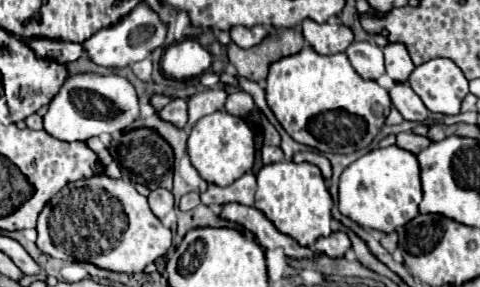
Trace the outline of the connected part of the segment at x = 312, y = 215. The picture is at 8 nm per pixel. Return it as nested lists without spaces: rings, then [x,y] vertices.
[[[279,161],[265,165],[257,173],[257,195],[255,207],[265,213],[265,217],[285,235],[293,237],[299,245],[313,247],[319,237],[327,237],[331,233],[331,207],[333,197],[329,187],[313,163],[293,163]]]

